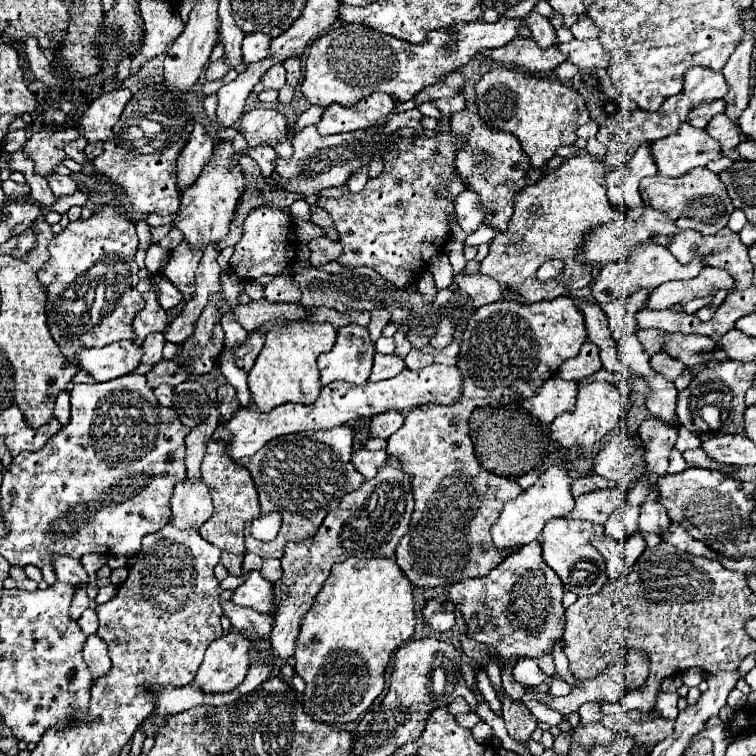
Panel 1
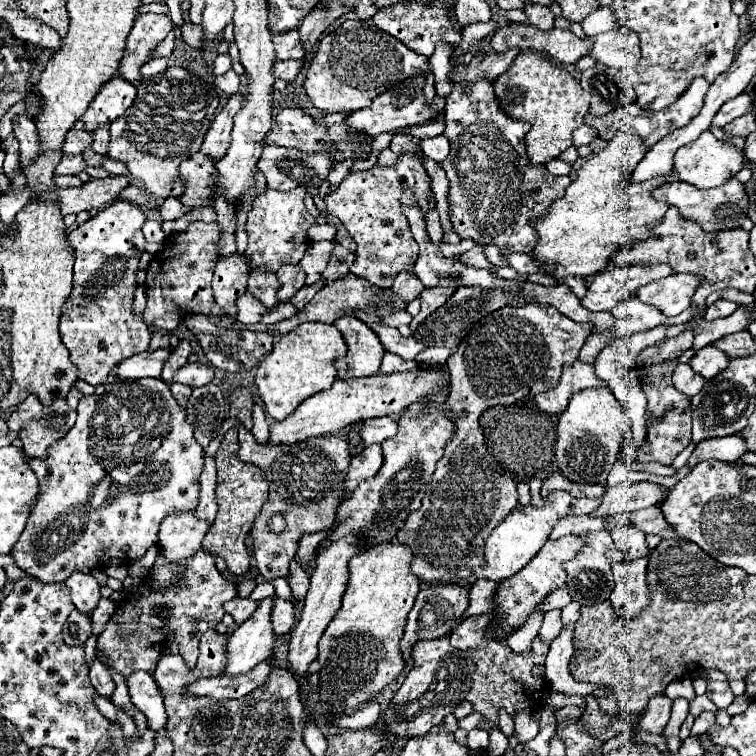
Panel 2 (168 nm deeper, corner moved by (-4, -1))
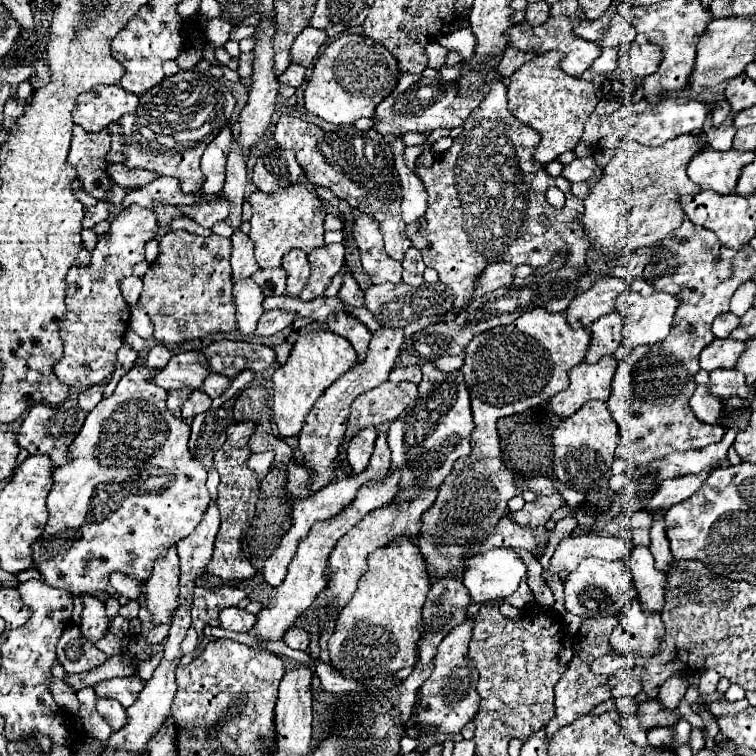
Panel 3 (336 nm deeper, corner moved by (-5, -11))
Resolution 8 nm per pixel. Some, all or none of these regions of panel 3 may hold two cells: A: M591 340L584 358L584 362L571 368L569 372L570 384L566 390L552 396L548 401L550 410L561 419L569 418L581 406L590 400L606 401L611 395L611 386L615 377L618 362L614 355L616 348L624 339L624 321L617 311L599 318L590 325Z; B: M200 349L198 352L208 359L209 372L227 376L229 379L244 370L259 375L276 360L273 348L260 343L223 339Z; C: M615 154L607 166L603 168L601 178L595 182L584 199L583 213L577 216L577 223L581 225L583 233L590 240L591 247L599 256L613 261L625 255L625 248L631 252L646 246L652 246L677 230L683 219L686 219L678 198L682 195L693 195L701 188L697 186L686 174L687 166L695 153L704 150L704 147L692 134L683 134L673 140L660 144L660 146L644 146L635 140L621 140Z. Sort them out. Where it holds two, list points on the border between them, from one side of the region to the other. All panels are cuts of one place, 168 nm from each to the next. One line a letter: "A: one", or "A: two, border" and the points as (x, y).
A: two, border (613, 355), (605, 355), (594, 363), (584, 362)
B: one
C: one

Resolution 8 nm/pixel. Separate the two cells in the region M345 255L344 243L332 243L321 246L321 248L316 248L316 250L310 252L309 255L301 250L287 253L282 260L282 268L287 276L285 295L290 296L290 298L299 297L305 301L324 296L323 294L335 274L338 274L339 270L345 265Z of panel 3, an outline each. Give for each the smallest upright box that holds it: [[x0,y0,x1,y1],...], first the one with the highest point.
[[299,243,346,301],[282,250,311,298]]

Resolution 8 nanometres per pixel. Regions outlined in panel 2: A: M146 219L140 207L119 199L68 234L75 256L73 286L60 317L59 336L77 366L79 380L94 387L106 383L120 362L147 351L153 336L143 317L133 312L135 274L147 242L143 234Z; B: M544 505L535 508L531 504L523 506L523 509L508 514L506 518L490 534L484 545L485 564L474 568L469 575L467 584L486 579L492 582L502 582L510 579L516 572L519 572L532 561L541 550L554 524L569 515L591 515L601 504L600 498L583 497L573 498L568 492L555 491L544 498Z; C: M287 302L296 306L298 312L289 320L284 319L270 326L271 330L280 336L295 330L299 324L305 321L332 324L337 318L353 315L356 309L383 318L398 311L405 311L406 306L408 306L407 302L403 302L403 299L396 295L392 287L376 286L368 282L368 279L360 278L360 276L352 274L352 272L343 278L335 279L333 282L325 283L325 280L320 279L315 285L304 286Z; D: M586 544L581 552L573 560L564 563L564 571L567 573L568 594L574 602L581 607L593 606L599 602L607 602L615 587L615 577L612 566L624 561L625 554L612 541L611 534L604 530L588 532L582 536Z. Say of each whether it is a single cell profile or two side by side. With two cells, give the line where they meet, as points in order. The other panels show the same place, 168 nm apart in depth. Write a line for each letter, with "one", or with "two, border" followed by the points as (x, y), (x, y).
A: one
B: one
C: two, border (325, 283), (311, 298), (298, 310)
D: one

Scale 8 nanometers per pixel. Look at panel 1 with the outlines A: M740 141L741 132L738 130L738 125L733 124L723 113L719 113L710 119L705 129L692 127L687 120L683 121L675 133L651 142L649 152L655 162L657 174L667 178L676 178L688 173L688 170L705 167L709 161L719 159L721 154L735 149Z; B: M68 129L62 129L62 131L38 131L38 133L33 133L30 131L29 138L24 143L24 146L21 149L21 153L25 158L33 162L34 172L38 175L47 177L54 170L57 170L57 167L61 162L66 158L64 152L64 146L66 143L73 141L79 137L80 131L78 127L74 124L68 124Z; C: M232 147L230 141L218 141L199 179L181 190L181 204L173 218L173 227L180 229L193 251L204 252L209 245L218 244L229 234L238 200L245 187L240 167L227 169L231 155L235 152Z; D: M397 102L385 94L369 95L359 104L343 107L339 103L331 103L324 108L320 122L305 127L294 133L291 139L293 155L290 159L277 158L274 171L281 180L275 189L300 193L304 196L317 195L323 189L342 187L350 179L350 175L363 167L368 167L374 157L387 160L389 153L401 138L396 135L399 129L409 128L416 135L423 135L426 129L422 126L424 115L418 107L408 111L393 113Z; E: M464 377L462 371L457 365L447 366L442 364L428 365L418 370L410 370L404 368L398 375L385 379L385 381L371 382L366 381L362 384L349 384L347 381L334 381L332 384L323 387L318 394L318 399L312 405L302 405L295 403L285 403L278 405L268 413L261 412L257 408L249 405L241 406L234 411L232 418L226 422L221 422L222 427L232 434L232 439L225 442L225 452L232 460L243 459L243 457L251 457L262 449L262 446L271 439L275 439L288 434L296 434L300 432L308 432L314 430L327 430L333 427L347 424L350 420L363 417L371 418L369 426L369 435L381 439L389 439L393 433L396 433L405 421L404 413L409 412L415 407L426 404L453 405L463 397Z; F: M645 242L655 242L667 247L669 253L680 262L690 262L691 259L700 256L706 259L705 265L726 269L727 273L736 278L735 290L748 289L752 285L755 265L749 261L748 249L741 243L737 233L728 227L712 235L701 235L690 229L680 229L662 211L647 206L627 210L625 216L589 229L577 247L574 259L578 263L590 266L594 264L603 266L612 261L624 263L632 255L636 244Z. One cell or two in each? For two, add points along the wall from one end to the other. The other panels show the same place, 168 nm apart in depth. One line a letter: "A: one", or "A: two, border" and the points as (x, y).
A: two, border (704, 130), (719, 144), (721, 153)
B: one
C: one
D: two, border (392, 112), (384, 118), (383, 123), (358, 130), (324, 135), (314, 126)
E: two, border (403, 413), (393, 409), (375, 414), (371, 418)
F: one

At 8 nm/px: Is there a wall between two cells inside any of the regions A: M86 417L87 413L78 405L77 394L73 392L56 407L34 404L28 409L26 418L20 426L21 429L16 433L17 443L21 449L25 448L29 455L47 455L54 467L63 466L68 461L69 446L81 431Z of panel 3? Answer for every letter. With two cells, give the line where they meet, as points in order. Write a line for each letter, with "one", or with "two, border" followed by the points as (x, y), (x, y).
A: one

